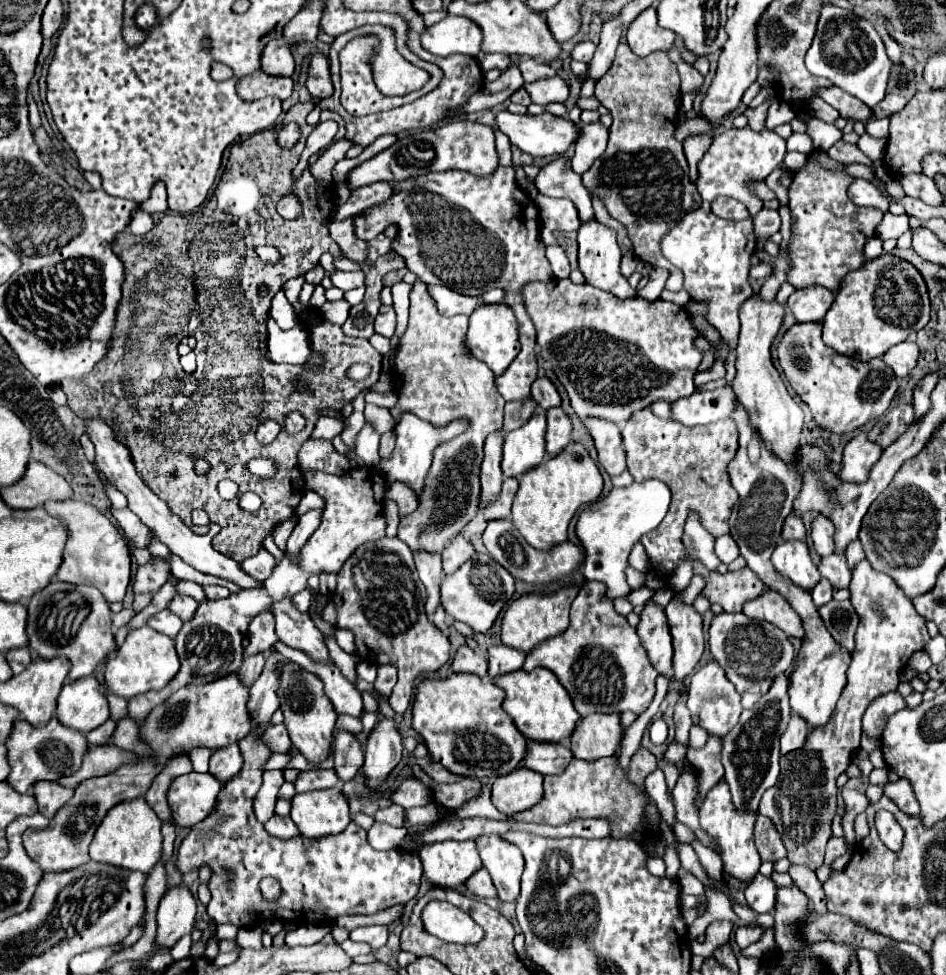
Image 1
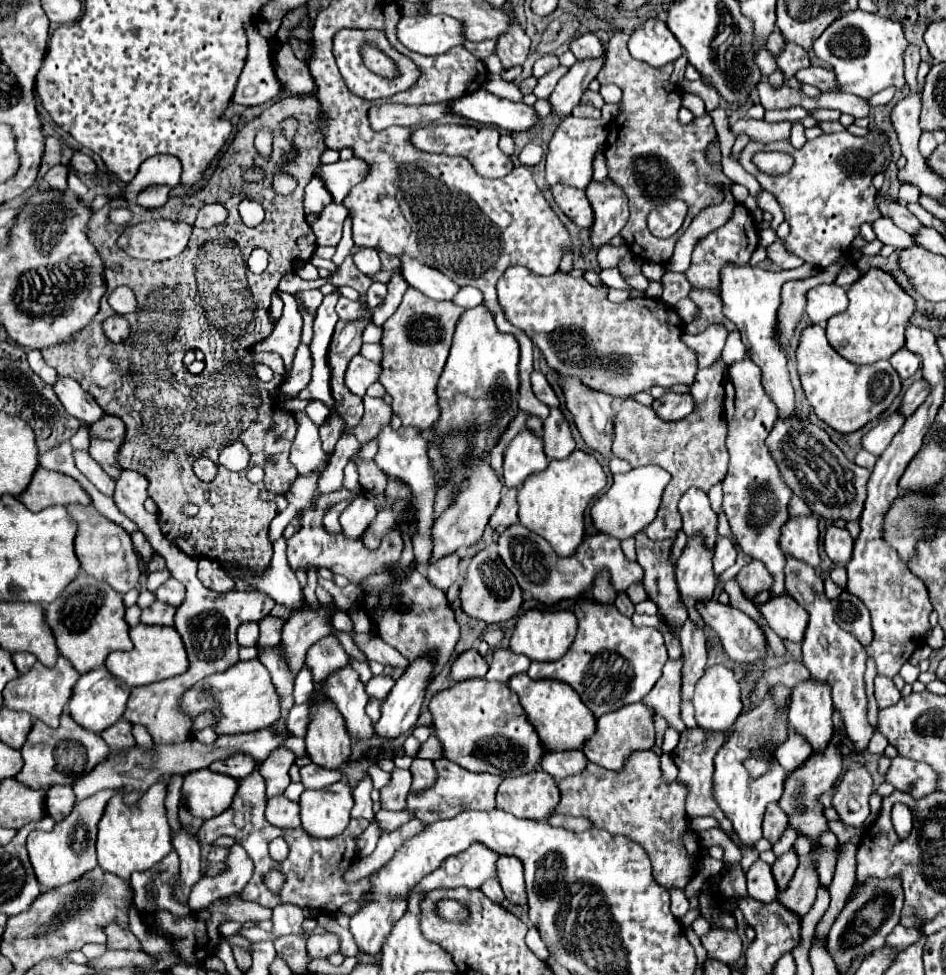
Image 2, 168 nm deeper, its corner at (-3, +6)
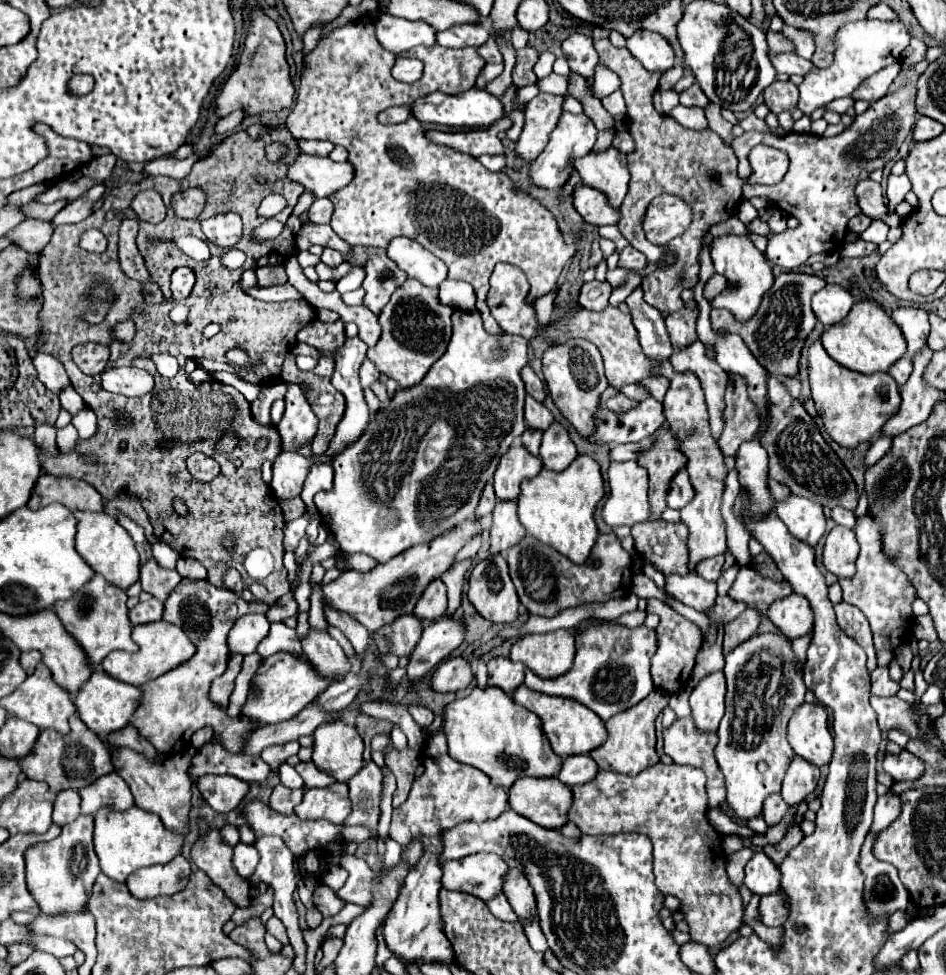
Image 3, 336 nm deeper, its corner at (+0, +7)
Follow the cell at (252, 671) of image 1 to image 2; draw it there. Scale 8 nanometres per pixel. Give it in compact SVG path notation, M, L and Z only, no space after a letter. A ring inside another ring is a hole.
M267 615L259 621L261 627L261 637L259 637L259 645L257 647L273 647L281 641L281 631L283 631L283 617L275 617L275 615Z

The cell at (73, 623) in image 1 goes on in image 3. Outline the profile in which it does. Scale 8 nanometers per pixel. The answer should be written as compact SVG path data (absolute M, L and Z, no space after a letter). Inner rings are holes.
M94 574L92 580L88 580L70 600L60 600L54 604L54 612L62 620L68 634L80 644L84 654L88 656L90 666L100 666L104 656L112 650L126 650L136 652L138 646L130 638L132 624L128 620L128 608L126 608L126 592L106 582L102 576Z

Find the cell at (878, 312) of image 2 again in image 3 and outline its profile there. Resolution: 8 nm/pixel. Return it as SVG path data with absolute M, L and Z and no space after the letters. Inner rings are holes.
M874 300L856 302L846 318L824 330L822 344L838 364L862 374L886 372L900 356L906 354L906 342L900 328Z

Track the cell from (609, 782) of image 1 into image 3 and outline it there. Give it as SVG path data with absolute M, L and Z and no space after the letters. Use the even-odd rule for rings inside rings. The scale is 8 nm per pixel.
M654 764L642 770L636 776L616 774L610 770L600 770L594 780L572 786L572 806L568 810L568 818L580 828L582 834L620 834L620 832L640 832L652 840L654 846L654 876L656 886L664 896L676 896L682 900L680 910L686 914L686 922L690 924L690 936L694 942L704 944L708 948L716 948L726 944L732 932L736 932L742 924L744 906L738 890L728 882L724 870L724 850L720 834L708 824L706 818L706 794L704 794L704 772L694 766L678 766L678 764Z

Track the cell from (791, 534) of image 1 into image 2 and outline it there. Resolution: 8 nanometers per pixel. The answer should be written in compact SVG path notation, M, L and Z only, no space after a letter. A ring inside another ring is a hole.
M793 495L791 501L789 501L789 515L811 515L811 509L807 507L807 503L803 503L801 497Z

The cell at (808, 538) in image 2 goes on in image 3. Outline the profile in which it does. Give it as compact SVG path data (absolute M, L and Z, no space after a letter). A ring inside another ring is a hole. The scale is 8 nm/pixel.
M788 498L788 502L776 504L778 518L788 526L788 532L806 542L808 546L816 546L816 542L826 532L826 516L816 502L808 502L808 498Z

